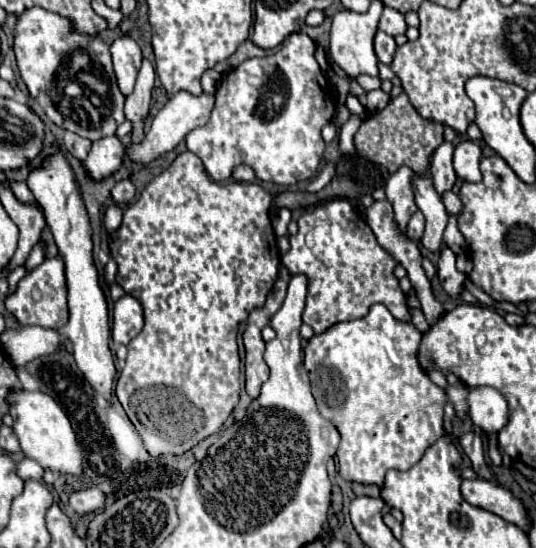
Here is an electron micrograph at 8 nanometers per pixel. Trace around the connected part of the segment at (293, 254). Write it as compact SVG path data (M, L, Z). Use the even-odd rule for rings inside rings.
M347 199L325 201L305 211L297 225L299 233L289 237L291 249L281 257L281 263L291 275L303 273L309 277L303 323L311 325L315 333L321 333L339 321L365 317L375 303L383 303L397 321L411 323L405 293L393 275L397 261L377 243L366 221Z

